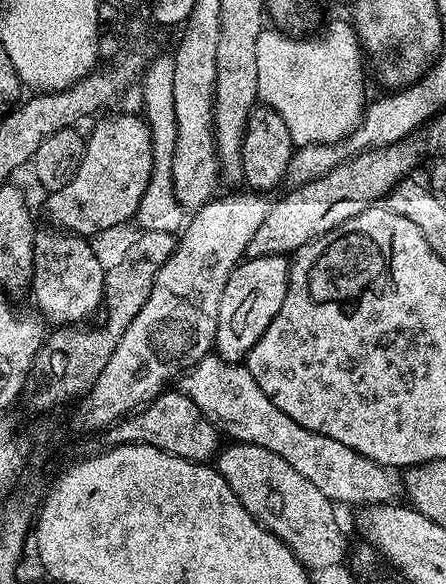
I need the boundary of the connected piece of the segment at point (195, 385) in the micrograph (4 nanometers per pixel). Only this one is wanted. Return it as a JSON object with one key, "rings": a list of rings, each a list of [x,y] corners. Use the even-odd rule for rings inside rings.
{"rings":[[[211,355],[200,359],[187,373],[183,373],[180,378],[180,391],[200,407],[200,411],[207,419],[214,424],[214,428],[226,433],[235,442],[243,445],[259,445],[268,447],[268,451],[276,451],[288,467],[293,467],[295,471],[300,471],[304,479],[317,487],[325,495],[327,502],[339,501],[342,505],[354,505],[353,507],[365,507],[368,505],[389,505],[397,502],[404,493],[404,477],[397,468],[389,465],[381,465],[356,451],[352,447],[344,447],[344,443],[336,443],[336,439],[328,439],[316,431],[308,431],[308,427],[300,427],[296,419],[288,419],[264,391],[260,391],[256,379],[246,370],[245,364],[226,361],[224,358]]]}

